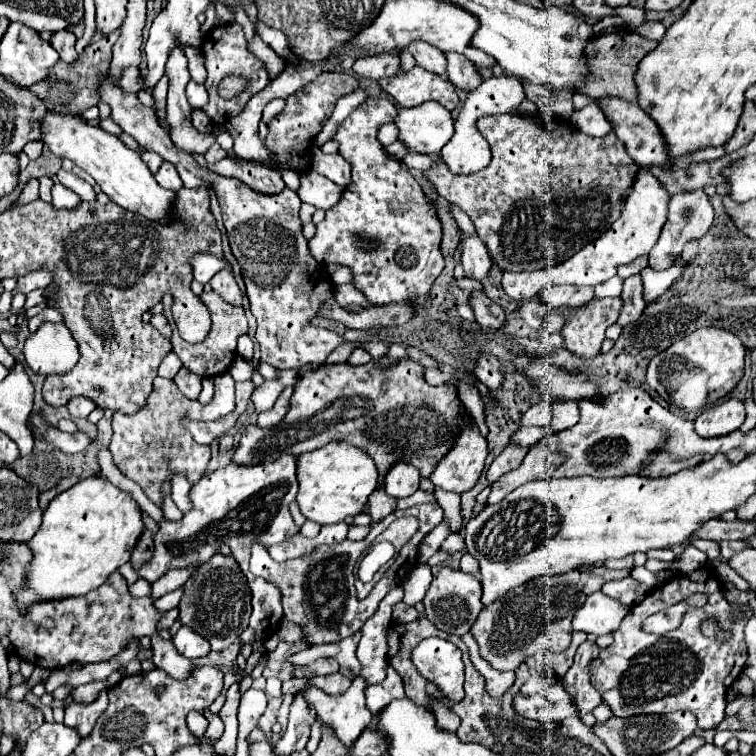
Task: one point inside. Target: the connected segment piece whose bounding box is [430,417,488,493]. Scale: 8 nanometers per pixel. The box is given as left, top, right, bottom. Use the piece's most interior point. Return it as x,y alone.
459,471

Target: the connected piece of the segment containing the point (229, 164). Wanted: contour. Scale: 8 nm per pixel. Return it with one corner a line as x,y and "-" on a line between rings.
195,154
193,156
201,166
222,175
222,177
240,179
242,183
246,183
248,187
252,187
258,193
274,195
284,189
284,181
282,181
280,173
270,167
262,167
260,163
252,163
252,161
238,163
234,159
224,157
218,163
208,164
202,155

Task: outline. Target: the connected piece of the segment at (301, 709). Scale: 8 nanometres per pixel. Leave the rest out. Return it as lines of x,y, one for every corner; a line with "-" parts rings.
298,691
290,705
290,723
284,735
280,737
280,741
274,743
274,751
278,755
290,755
296,749
304,749
308,743
310,725
314,723
314,719
316,719
314,705
302,697
302,691

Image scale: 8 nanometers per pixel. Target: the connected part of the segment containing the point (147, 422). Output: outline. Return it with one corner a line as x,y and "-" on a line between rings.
228,371
214,377
214,399
208,405
186,399
178,391
178,387
174,387
174,381
156,377
150,399
146,399
146,407
142,407
142,411
134,415
124,413
112,415
114,437
110,443
110,453
114,457
114,463
128,479
136,481
142,487
142,491
152,503
160,507
162,505
160,489
164,481
170,481
174,473
186,473
188,481
196,483
204,475
204,469
210,461
210,447
194,443
192,435
184,429
180,419
190,417
208,421
218,419
222,417
222,413
230,413
232,409
234,409
234,379

